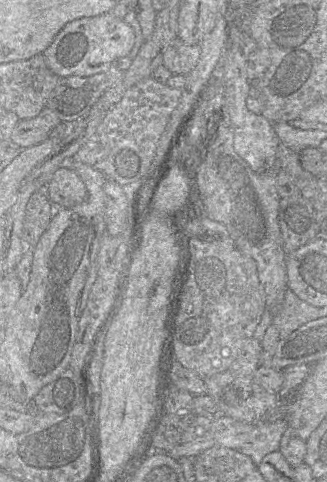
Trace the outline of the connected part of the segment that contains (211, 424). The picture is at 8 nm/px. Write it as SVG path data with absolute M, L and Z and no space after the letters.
M207 393L194 396L191 411L195 414L191 424L187 427L180 443L168 453L175 459L184 456L196 457L209 448L223 446L249 456L253 463L258 466L267 454L279 450L282 436L289 427L285 420L247 423L225 416L216 400Z

